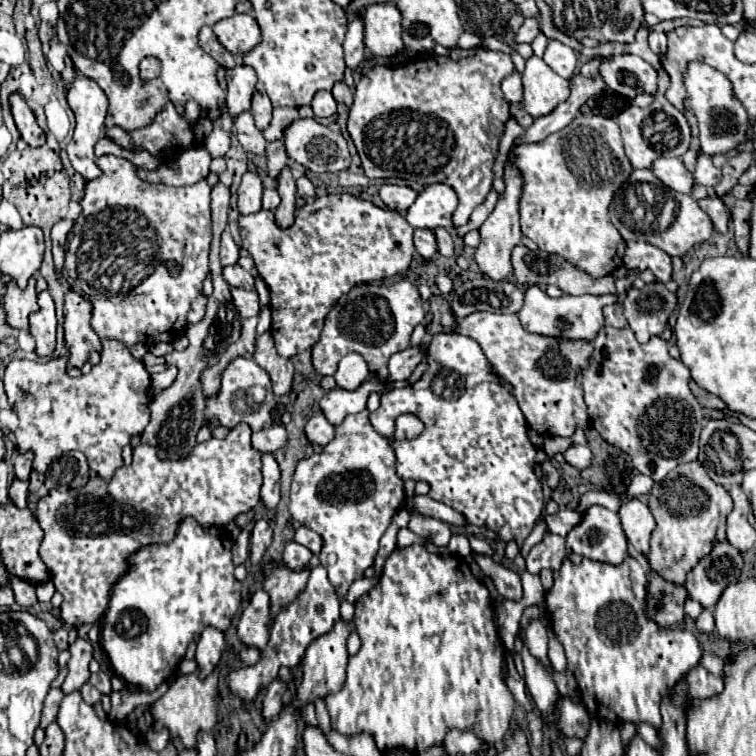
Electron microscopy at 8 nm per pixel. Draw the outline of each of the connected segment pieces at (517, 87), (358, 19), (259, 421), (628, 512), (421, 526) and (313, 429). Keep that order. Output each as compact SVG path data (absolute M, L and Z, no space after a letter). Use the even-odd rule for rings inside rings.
M515 70L513 74L509 74L503 82L501 82L501 90L505 94L507 102L519 104L523 98L523 88L521 88L521 74Z
M355 14L349 22L347 34L345 34L345 42L343 42L343 50L345 50L345 64L353 70L355 66L361 64L363 60L363 52L365 52L365 42L363 36L365 28L363 28L363 16Z
M235 358L235 360L229 362L229 366L221 374L221 388L219 388L219 392L205 400L203 416L205 416L205 422L217 420L221 426L227 426L227 428L233 428L239 422L245 422L245 424L251 426L253 432L259 432L265 426L269 428L273 424L273 420L271 420L273 406L275 406L275 398L273 398L273 392L271 392L271 380L269 380L267 372L253 358ZM253 386L265 388L267 394L265 394L263 402L255 402L255 398L251 394Z
M637 498L627 500L619 508L619 518L625 530L627 540L639 550L641 554L649 554L649 538L655 528L655 518L649 510L649 506Z
M415 510L411 512L411 518L409 518L409 530L413 530L421 538L425 536L435 546L447 546L447 542L451 538L449 524L445 524L445 522L433 518L433 516L415 512Z
M319 412L319 414L313 414L305 426L305 434L311 442L319 444L319 446L325 446L333 440L333 424Z

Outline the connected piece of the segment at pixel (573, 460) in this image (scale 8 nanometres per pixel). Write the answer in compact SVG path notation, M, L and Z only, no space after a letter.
M573 444L563 456L565 456L567 464L575 466L577 470L585 470L591 464L591 458L593 458L589 446L579 446L579 444Z

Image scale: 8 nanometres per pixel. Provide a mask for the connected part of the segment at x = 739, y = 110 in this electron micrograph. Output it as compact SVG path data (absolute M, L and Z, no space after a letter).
M689 62L685 74L683 74L683 84L685 84L685 100L683 106L685 110L693 112L699 128L699 148L707 156L717 156L717 154L729 154L737 150L749 136L749 114L745 106L739 102L739 98L733 92L733 84L729 78L703 64L703 62Z

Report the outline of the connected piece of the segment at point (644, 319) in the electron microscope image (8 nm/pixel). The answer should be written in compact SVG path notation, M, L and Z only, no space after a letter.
M661 282L647 284L643 290L631 288L623 300L623 306L635 338L639 342L647 342L651 336L659 336L665 330L675 304L675 294Z

